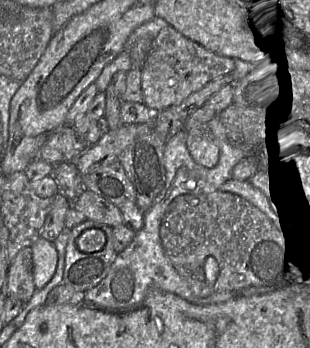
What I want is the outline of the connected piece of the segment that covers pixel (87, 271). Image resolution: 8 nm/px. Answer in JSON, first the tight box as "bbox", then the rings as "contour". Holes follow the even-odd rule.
{"bbox":[62,220,117,291],"contour":[[[84,220],[71,229],[66,245],[64,277],[62,282],[75,290],[87,291],[100,283],[108,274],[117,252],[113,246],[113,227],[93,220]],[[89,228],[100,228],[107,235],[103,249],[93,253],[81,251],[77,246],[79,235]]]}

